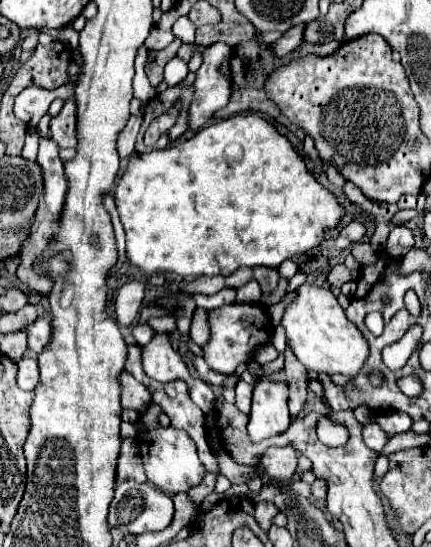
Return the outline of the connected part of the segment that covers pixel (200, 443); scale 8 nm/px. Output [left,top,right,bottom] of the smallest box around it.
[124,344,220,476]

